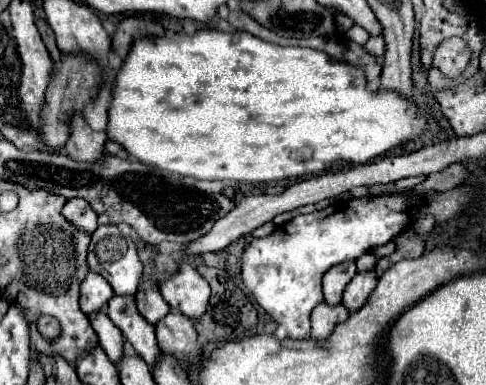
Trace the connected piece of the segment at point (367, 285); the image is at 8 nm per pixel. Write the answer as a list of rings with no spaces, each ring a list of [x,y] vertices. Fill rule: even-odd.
[[[373,271],[367,273],[357,273],[351,283],[347,285],[345,293],[343,293],[343,305],[349,309],[349,313],[361,309],[367,301],[367,297],[371,295],[371,291],[377,285],[377,277]]]

